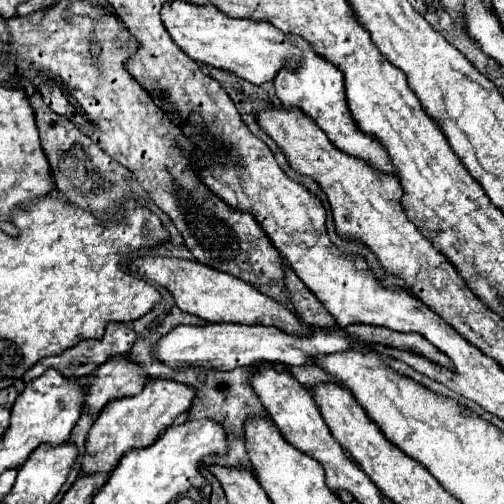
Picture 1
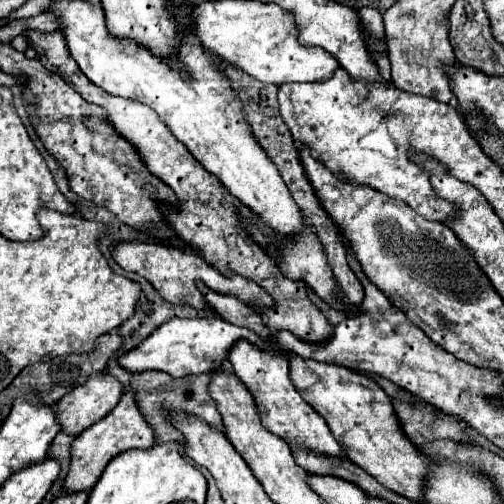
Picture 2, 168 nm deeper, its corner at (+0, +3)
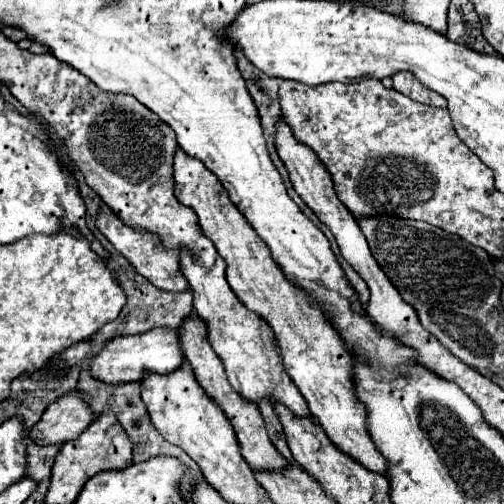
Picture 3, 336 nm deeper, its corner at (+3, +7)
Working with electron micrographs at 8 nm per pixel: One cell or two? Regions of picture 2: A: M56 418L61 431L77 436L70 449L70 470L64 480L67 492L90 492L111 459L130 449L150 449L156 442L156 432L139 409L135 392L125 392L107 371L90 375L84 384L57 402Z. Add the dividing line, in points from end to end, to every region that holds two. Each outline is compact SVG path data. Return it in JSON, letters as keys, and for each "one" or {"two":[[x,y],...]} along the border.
{"A":{"two":[[125,392],[104,417],[86,427],[77,436]]}}

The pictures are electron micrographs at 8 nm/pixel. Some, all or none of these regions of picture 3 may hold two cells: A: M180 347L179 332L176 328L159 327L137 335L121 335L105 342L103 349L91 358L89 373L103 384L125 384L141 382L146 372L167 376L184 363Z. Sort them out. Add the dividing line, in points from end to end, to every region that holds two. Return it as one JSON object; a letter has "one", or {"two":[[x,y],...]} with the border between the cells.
{"A":"one"}

